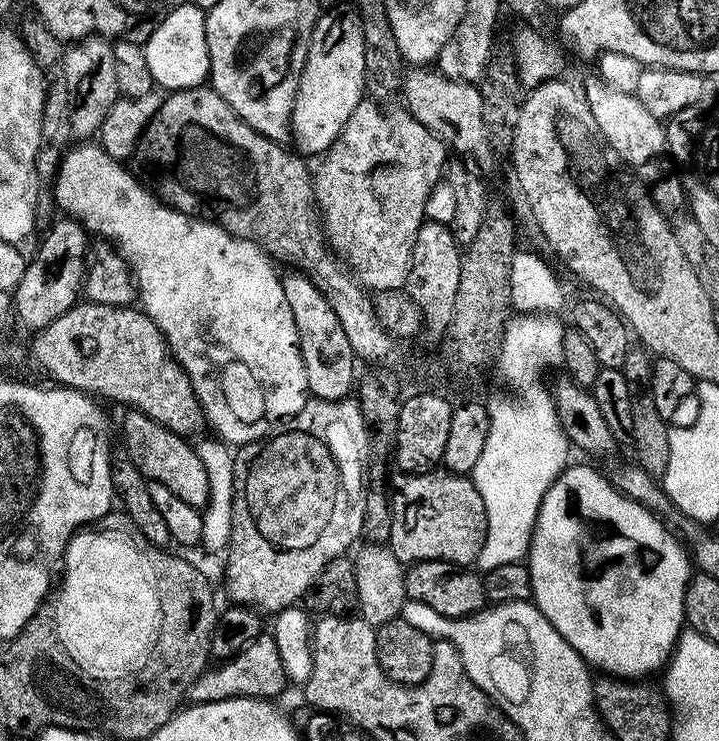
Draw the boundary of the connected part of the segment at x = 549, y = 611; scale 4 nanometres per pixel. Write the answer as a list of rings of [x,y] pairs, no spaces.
[[[569,463],[560,473],[560,477],[546,490],[536,515],[536,524],[532,528],[532,541],[528,547],[526,563],[532,583],[532,600],[536,609],[548,619],[550,626],[554,626],[554,630],[558,630],[558,634],[562,634],[562,638],[566,638],[566,642],[570,642],[570,646],[574,646],[574,650],[578,650],[578,654],[597,673],[600,671],[600,674],[607,674],[609,677],[619,678],[625,682],[636,682],[639,681],[636,680],[639,676],[648,676],[651,672],[656,671],[659,673],[672,659],[676,642],[682,636],[680,627],[683,629],[686,624],[684,595],[686,586],[694,575],[694,565],[690,559],[690,553],[678,539],[675,531],[661,517],[636,500],[631,500],[629,496],[619,492],[609,477],[603,476],[598,469],[591,468],[588,464]]]

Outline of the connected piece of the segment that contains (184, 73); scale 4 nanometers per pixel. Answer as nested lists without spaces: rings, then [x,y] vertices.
[[[194,2],[180,3],[148,35],[147,40],[143,41],[142,47],[146,54],[146,66],[150,66],[153,81],[161,89],[198,88],[209,79],[210,54],[208,53],[206,12]]]

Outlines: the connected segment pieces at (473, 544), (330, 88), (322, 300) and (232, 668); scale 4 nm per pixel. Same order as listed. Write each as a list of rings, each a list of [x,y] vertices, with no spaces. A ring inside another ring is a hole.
[[[447,470],[414,472],[395,477],[391,489],[392,521],[387,545],[401,564],[407,566],[420,560],[441,560],[457,566],[475,565],[480,548],[484,545],[484,530],[487,527],[484,503],[467,475],[456,475]]]
[[[356,10],[341,11],[328,25],[321,27],[312,38],[312,45],[302,70],[299,92],[292,111],[291,135],[301,153],[319,157],[327,153],[334,141],[342,134],[350,114],[365,99],[366,87],[366,42],[363,38],[363,23]]]
[[[303,270],[288,271],[292,272],[285,271],[282,276],[282,290],[294,314],[309,393],[317,400],[343,400],[351,388],[353,391],[358,357],[346,339],[342,322],[338,322],[338,314],[334,314],[334,306],[320,293],[320,285]]]
[[[271,634],[251,637],[231,660],[223,661],[216,667],[220,668],[205,667],[205,672],[201,676],[191,677],[190,686],[186,689],[186,700],[189,705],[208,704],[212,700],[233,700],[235,696],[272,698],[275,692],[282,691],[290,684],[287,674],[284,673],[276,640]]]

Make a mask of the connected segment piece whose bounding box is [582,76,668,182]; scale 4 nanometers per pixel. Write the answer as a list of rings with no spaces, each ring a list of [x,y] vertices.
[[[598,76],[588,79],[582,84],[582,91],[589,100],[590,110],[593,111],[595,121],[598,122],[606,141],[610,142],[614,150],[644,182],[651,182],[660,176],[660,159],[668,152],[668,136],[664,133],[665,125],[642,106],[636,95],[623,92],[610,86]]]

